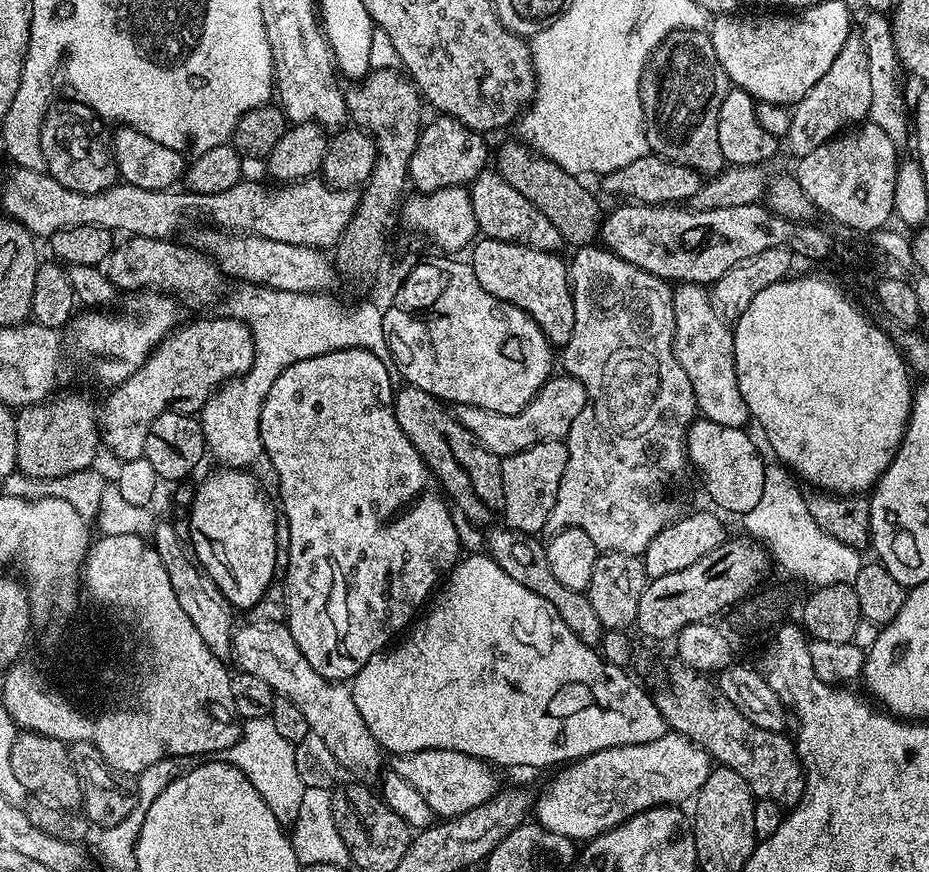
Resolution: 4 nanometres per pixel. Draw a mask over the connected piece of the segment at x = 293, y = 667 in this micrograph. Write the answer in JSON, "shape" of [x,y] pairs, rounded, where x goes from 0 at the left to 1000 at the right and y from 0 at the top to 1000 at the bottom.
{"shape":[[[305,710],[271,711],[268,716],[260,717],[259,720],[257,717],[250,727],[250,752],[258,760],[257,769],[278,773],[278,778],[291,782],[294,794],[310,798],[312,805],[316,805],[316,810],[321,810],[321,814],[325,814],[325,819],[329,819],[333,839],[342,842],[342,846],[347,846],[347,851],[351,851],[355,865],[360,865],[367,882],[375,884],[376,881],[379,885],[407,884],[406,886],[408,886],[410,884],[410,856],[398,842],[394,830],[390,828],[390,821],[385,819],[385,812],[381,810],[378,788],[370,782],[347,778],[347,773],[342,773],[342,768],[338,768],[338,764],[334,764],[328,744],[316,736],[309,714]]]}

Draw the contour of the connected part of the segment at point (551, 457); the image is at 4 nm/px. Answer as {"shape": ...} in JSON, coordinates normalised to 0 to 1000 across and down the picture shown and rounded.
{"shape":[[[607,505],[579,507],[558,521],[549,521],[539,526],[538,538],[543,554],[540,591],[546,604],[569,612],[586,610],[592,585],[596,585],[596,576],[601,576],[601,557],[605,553],[610,529],[611,511]]]}

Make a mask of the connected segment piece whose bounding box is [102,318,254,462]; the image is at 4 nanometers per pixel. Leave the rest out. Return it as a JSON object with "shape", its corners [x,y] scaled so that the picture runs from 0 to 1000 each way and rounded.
{"shape":[[[236,365],[237,367],[211,367],[208,372],[191,375],[188,380],[177,386],[168,397],[168,403],[159,409],[159,414],[140,433],[119,446],[116,464],[110,468],[110,505],[113,510],[121,513],[126,529],[149,528],[155,522],[157,498],[166,484],[177,472],[214,474],[229,450],[242,436],[252,436],[269,424],[273,411],[273,392],[271,381],[259,367]]]}

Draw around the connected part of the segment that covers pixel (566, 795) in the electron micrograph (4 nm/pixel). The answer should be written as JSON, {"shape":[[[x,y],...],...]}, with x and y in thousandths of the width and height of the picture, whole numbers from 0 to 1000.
{"shape":[[[716,838],[713,846],[704,846],[704,851],[694,853],[675,853],[664,858],[644,860],[639,865],[604,880],[603,885],[581,908],[581,914],[575,917],[575,940],[588,952],[596,956],[612,959],[618,966],[632,966],[640,959],[647,959],[657,950],[694,931],[701,927],[728,924],[740,915],[748,914],[760,897],[763,885],[769,880],[762,862],[740,845],[728,838]]]}

